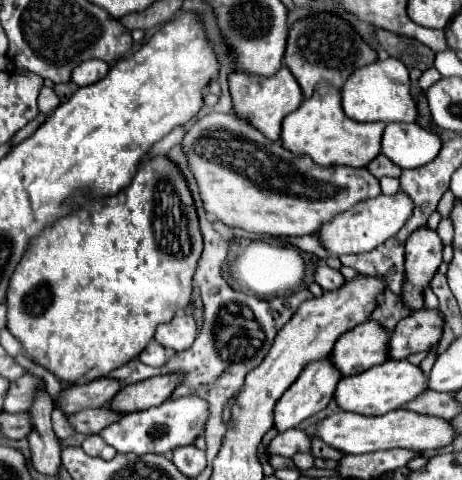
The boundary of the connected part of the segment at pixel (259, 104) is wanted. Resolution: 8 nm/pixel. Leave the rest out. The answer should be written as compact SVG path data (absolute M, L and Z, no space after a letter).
M286 66L280 68L278 74L272 78L232 72L228 76L228 86L230 86L234 114L240 116L242 120L248 120L258 132L268 136L268 140L280 138L280 126L282 126L284 116L294 112L302 102L302 90Z

